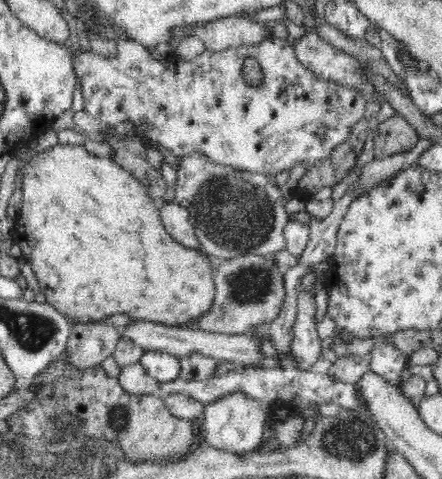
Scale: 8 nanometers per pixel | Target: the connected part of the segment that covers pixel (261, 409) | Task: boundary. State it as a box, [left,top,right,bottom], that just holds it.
[199,393,269,456]

